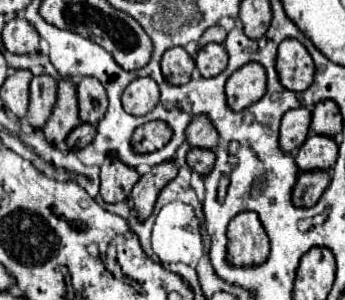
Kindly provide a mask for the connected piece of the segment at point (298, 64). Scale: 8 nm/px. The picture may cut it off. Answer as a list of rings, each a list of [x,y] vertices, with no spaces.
[[[285,38],[279,44],[279,54],[277,54],[277,72],[281,78],[281,84],[289,90],[305,90],[313,82],[313,72],[315,64],[313,58],[309,56],[307,48],[295,40],[295,38]]]

